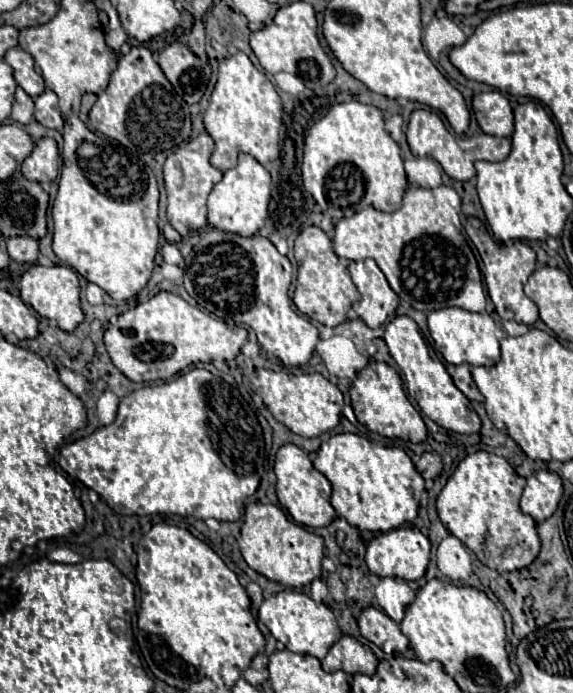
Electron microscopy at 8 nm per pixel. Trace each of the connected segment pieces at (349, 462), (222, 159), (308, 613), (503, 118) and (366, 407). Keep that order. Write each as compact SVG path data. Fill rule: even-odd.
M351 432L335 434L321 444L313 466L331 482L331 504L351 526L359 530L387 532L417 518L425 480L401 448L379 446Z
M235 54L219 64L219 78L211 94L209 108L203 116L205 130L215 142L215 150L209 162L225 172L237 166L241 152L251 154L263 166L279 158L279 128L281 128L281 100L271 80L259 72L253 62L243 54Z
M281 590L267 598L259 608L259 620L269 628L269 632L291 652L311 654L319 660L325 658L327 650L341 638L335 614L319 602L313 602L307 594L295 590Z
M497 90L481 92L473 96L471 102L473 114L477 118L477 124L485 134L493 136L511 136L513 132L513 110L505 96L501 96Z
M369 362L367 368L363 368L357 374L355 382L351 384L349 394L351 394L351 404L353 404L355 414L371 432L377 432L381 436L403 438L415 444L427 440L427 428L419 410L413 408L413 404L407 400L399 374L385 362ZM357 406L359 406L359 412L357 412Z

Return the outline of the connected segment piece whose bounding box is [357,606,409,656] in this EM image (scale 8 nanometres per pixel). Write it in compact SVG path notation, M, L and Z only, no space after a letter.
M373 606L365 608L357 624L361 636L379 646L389 656L403 654L409 648L409 640L399 630L399 624L393 622L383 610L377 610Z

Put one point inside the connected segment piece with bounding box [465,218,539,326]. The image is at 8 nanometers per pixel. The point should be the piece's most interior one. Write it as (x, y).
(506, 269)

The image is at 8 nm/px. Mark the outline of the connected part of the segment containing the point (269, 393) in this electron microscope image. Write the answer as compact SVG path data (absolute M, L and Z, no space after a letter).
M257 370L257 392L263 398L267 410L285 424L291 432L303 438L315 438L329 430L333 430L341 420L343 410L343 394L339 388L329 382L319 372L313 374L287 374L287 372L273 372L273 370Z

